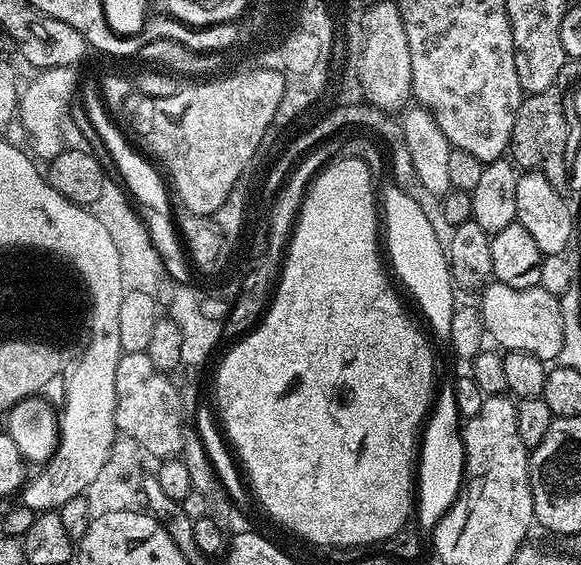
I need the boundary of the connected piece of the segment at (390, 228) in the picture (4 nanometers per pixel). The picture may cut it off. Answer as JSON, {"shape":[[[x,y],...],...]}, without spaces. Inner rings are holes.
{"shape":[[[388,186],[379,192],[379,208],[383,213],[383,244],[389,247],[387,260],[397,271],[399,279],[405,283],[407,291],[413,295],[415,303],[421,307],[425,320],[442,338],[451,330],[453,302],[453,275],[449,273],[449,258],[446,245],[437,237],[425,208],[408,191]]]}

